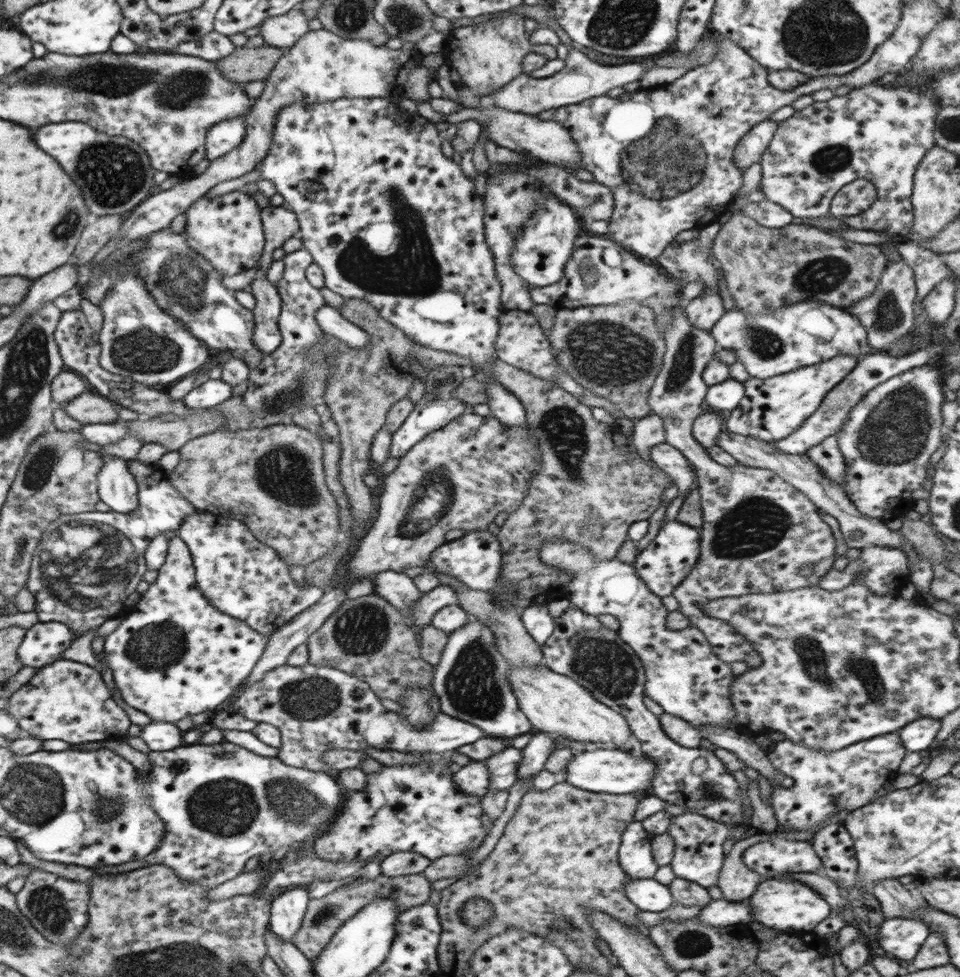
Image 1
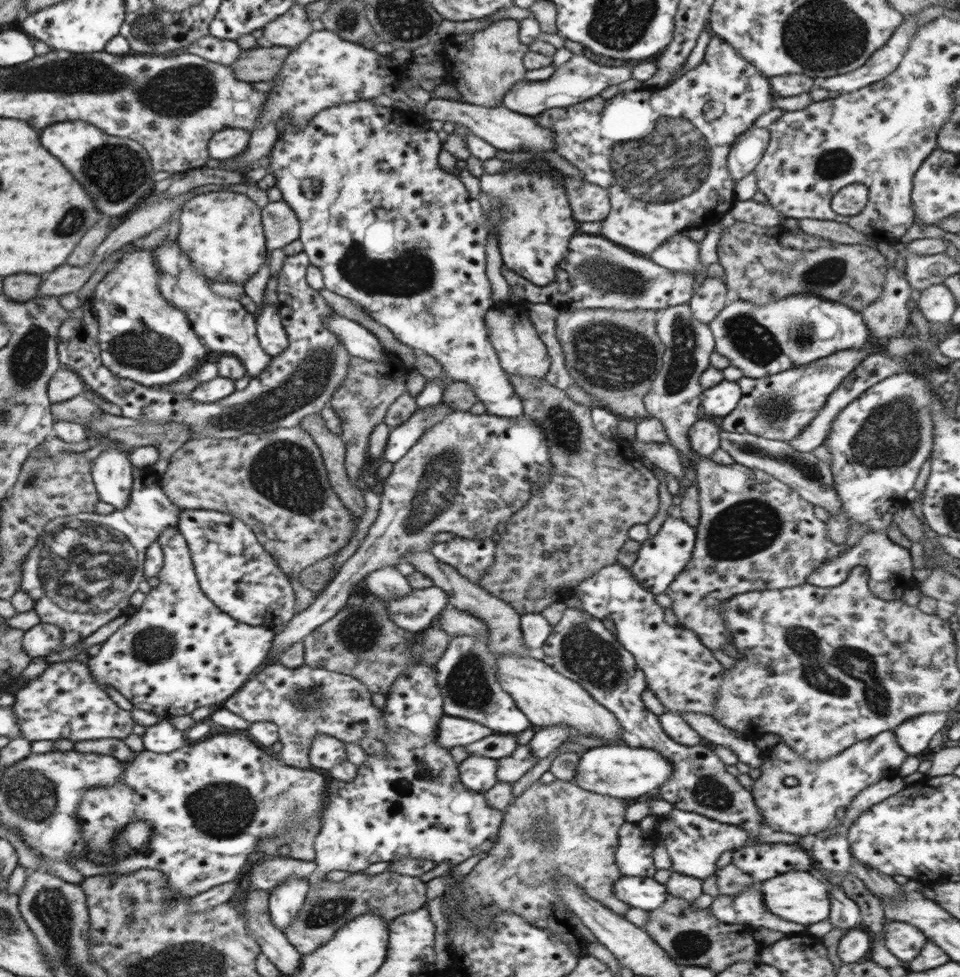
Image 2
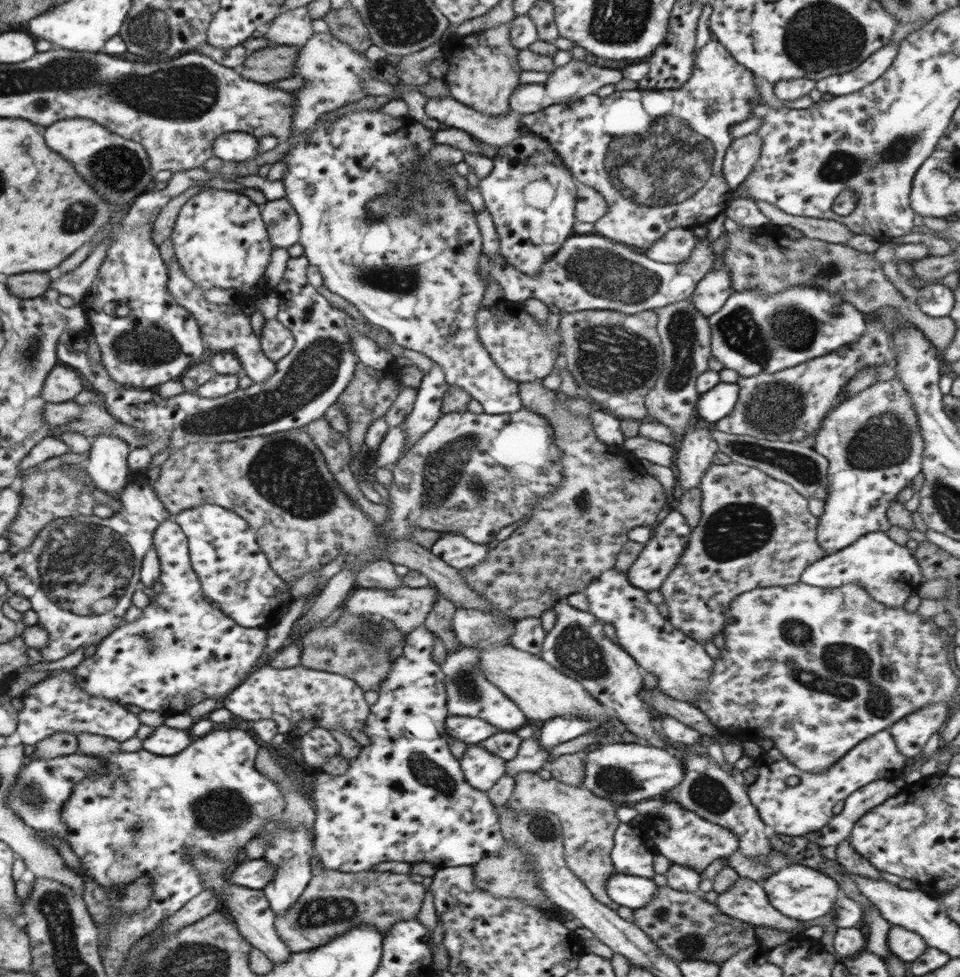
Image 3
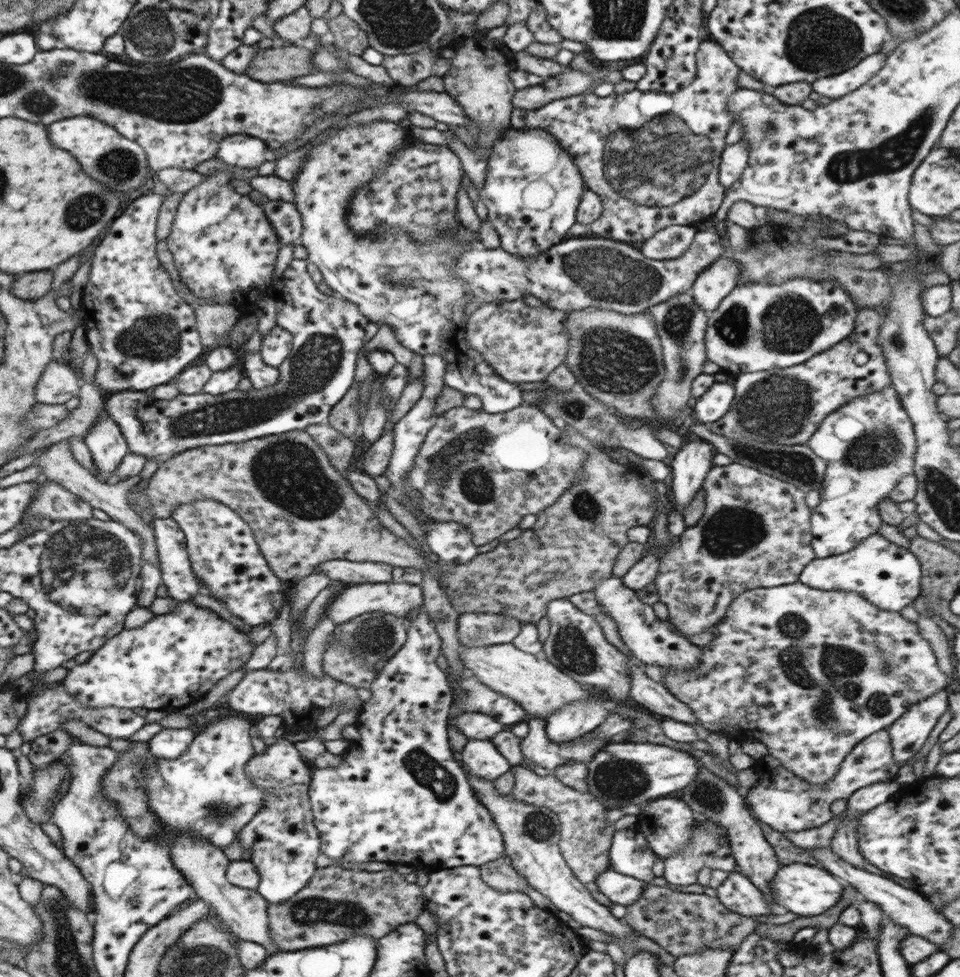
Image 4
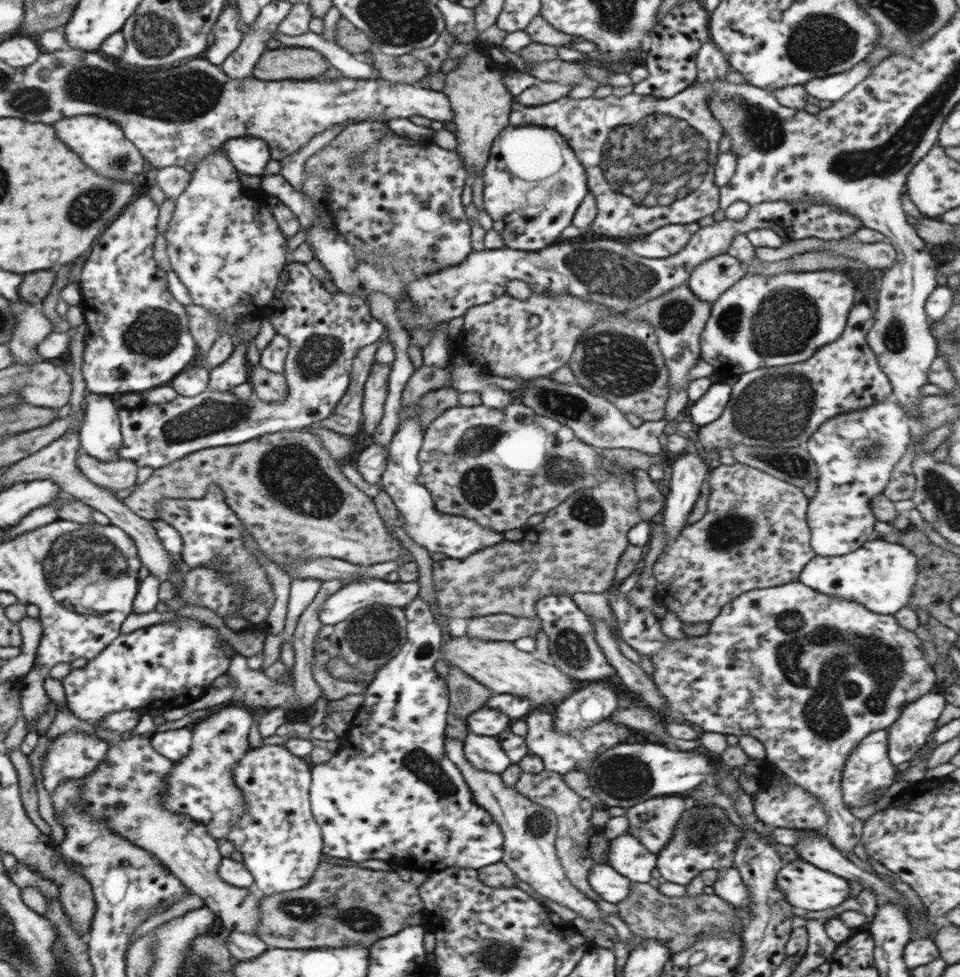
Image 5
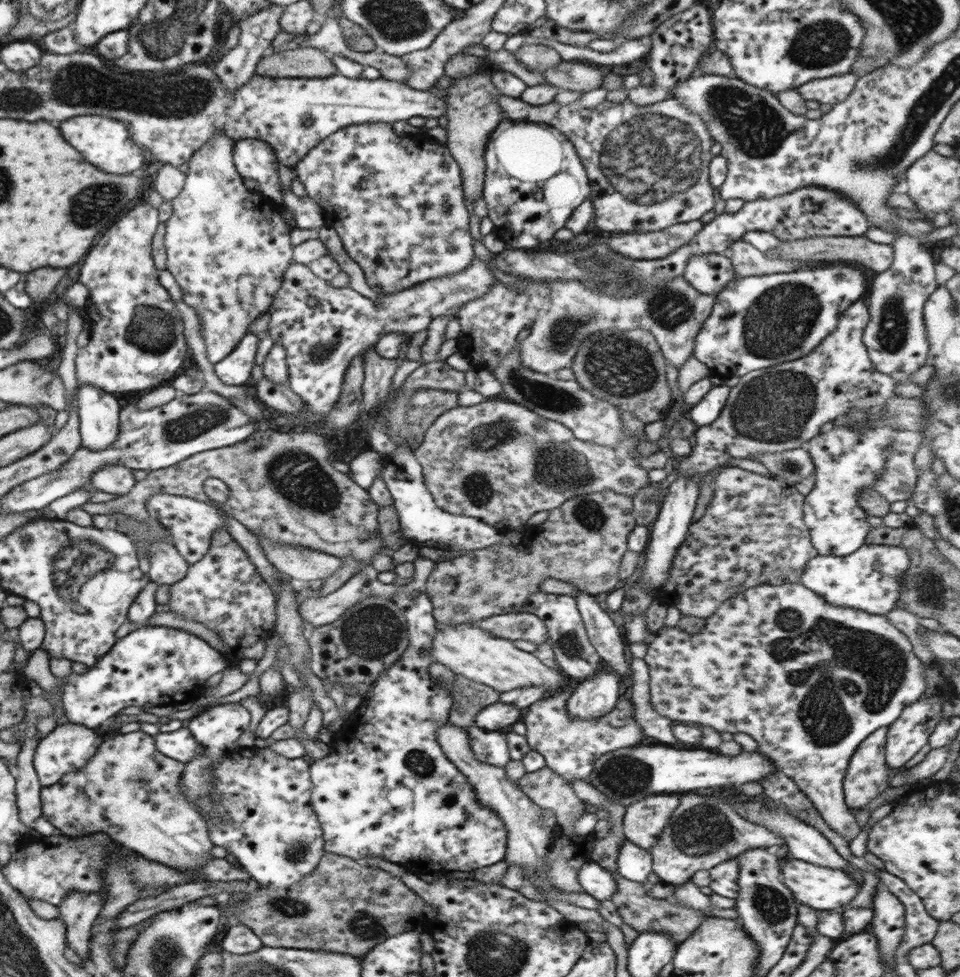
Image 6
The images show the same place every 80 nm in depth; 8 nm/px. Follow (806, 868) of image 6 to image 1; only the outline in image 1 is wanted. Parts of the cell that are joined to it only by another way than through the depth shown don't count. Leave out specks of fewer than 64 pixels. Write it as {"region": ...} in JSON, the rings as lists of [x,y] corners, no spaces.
{"region":[[[788,877],[764,879],[749,899],[753,921],[780,930],[782,933],[812,932],[813,928],[830,914],[828,902],[824,902],[811,886]]]}

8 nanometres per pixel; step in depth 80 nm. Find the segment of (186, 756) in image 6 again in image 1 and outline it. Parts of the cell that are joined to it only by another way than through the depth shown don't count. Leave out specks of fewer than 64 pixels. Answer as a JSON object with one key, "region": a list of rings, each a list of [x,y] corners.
{"region":[[[151,722],[148,726],[142,728],[140,737],[148,748],[154,752],[174,750],[183,742],[184,733],[181,732],[175,724],[168,722]]]}

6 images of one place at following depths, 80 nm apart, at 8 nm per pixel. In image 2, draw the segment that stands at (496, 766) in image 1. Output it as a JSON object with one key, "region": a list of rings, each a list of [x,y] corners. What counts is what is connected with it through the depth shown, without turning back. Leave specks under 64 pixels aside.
{"region":[[[527,743],[517,745],[514,752],[506,757],[496,760],[499,764],[497,768],[497,780],[500,782],[515,783],[520,780],[528,770],[537,763],[537,758],[533,755],[531,746]]]}

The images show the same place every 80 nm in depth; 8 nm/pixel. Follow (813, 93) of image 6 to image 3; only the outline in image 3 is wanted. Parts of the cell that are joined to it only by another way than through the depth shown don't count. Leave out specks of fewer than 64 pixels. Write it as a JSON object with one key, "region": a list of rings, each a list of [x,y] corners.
{"region":[[[891,41],[886,47],[874,51],[866,60],[863,60],[854,70],[844,74],[834,74],[815,81],[820,92],[829,92],[832,96],[844,96],[874,82],[895,60],[900,42]]]}

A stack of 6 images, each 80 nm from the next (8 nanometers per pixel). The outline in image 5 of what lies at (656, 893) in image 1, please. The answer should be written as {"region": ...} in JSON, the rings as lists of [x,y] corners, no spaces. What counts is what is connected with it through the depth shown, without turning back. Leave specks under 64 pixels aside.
{"region":[[[607,864],[594,866],[594,870],[588,873],[587,881],[599,898],[612,904],[623,901],[630,892],[630,885],[633,884]]]}

